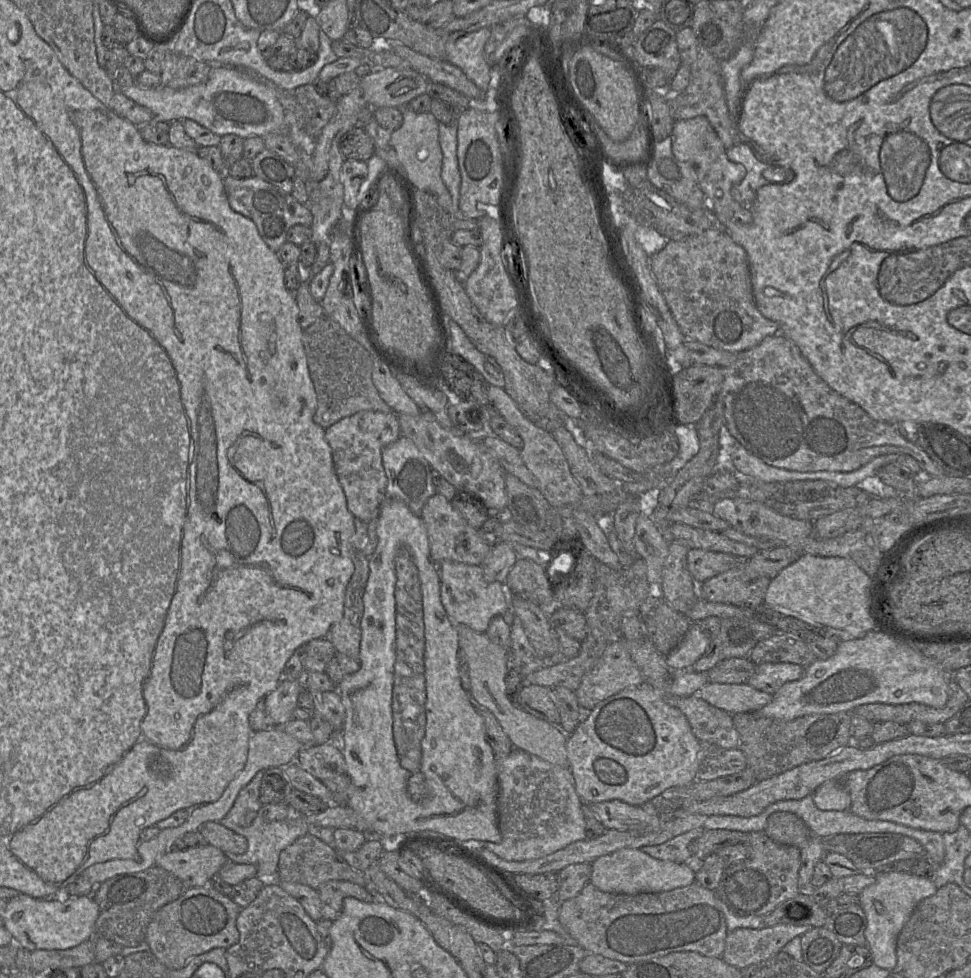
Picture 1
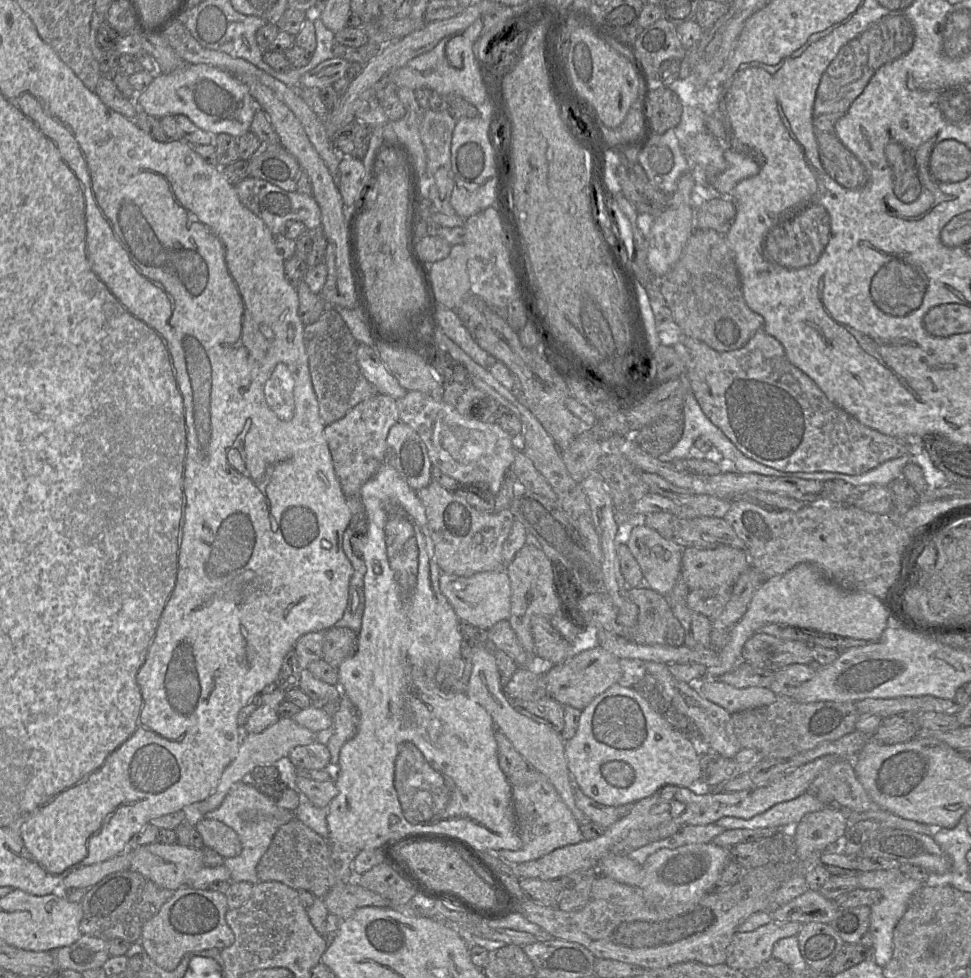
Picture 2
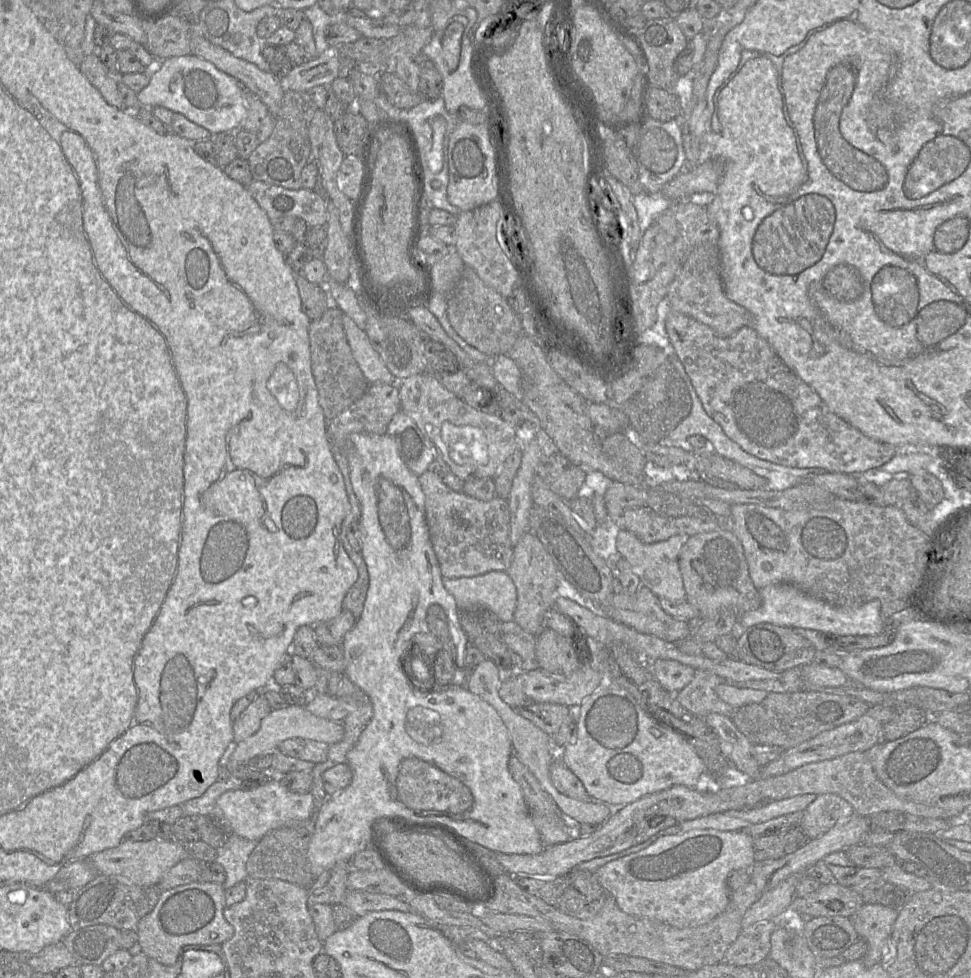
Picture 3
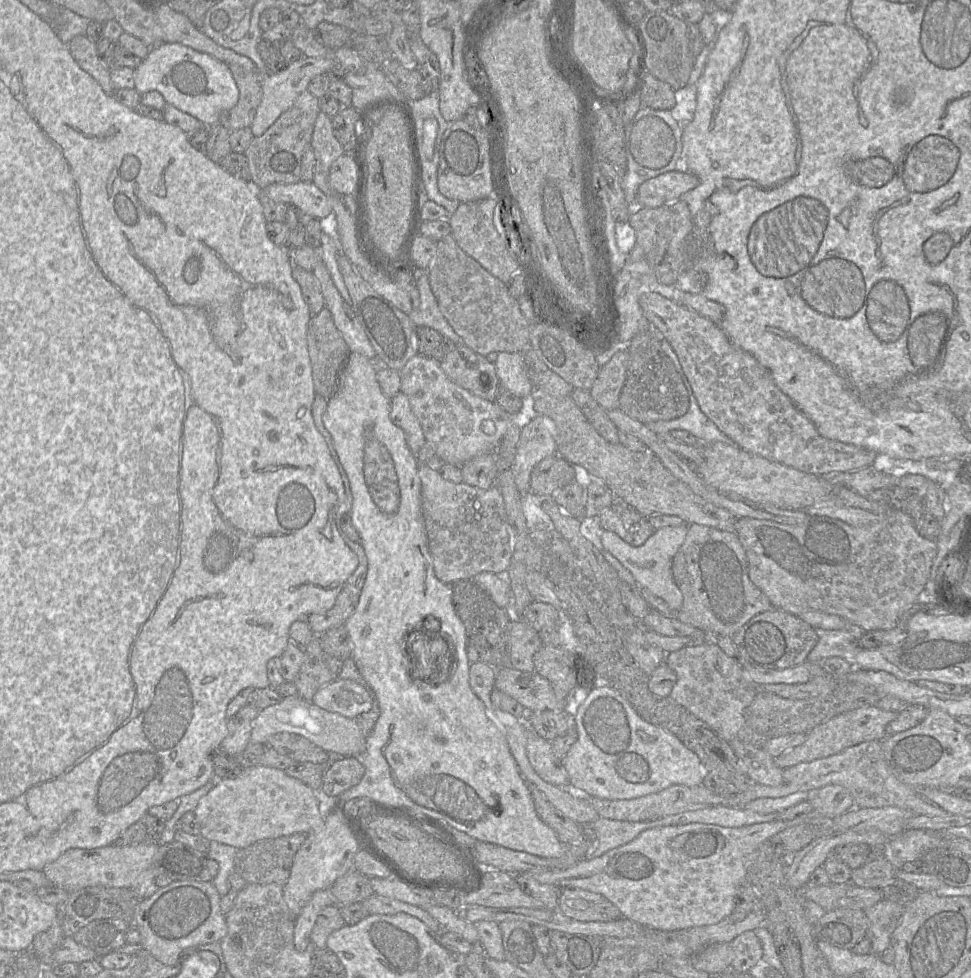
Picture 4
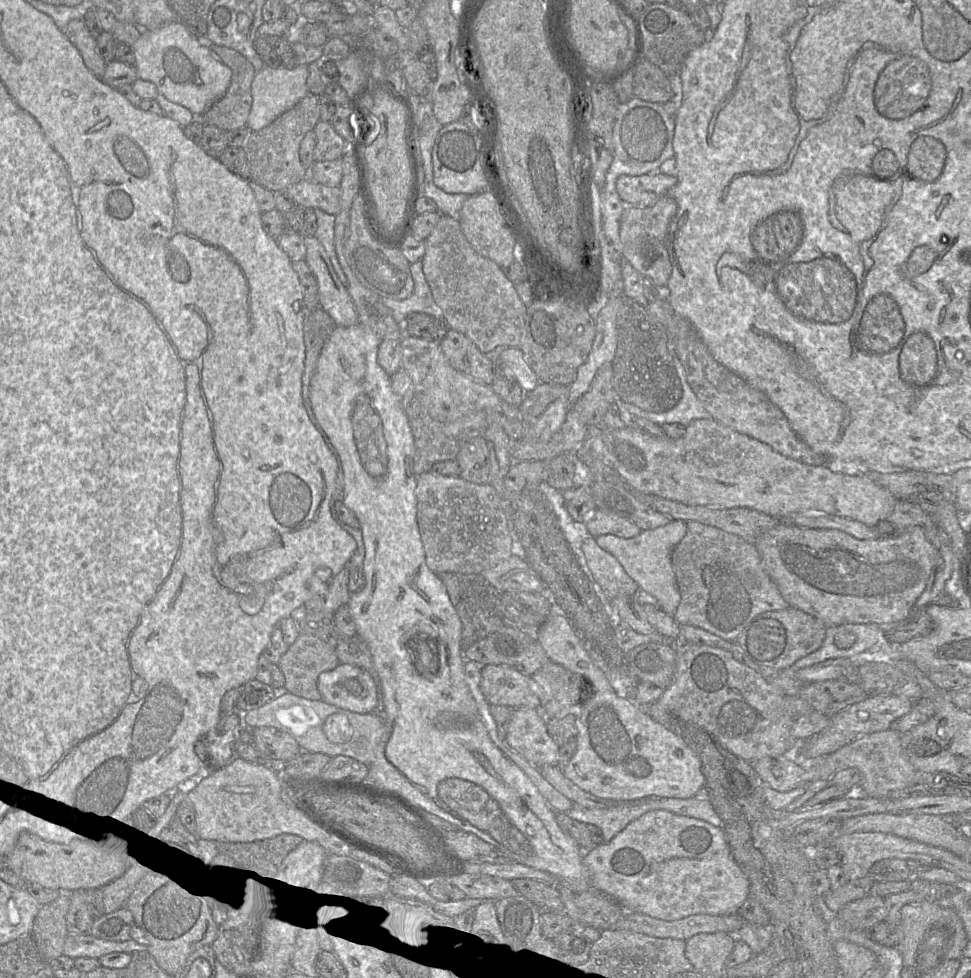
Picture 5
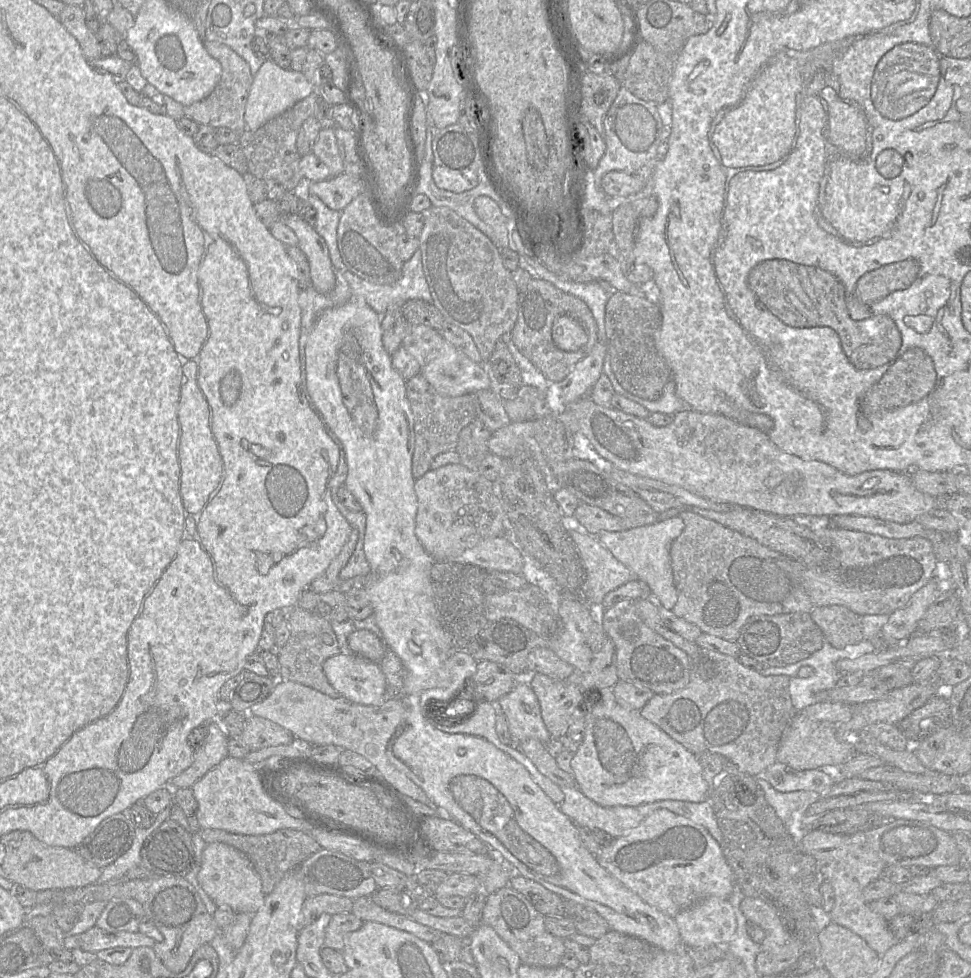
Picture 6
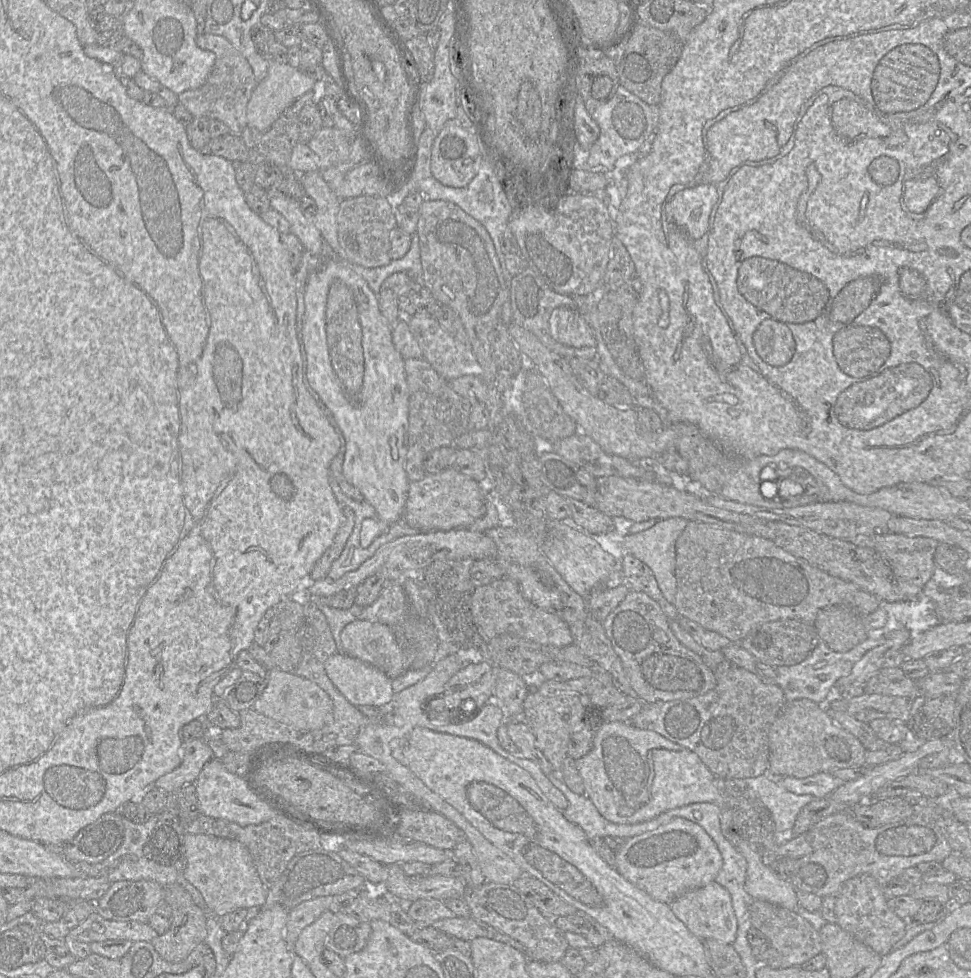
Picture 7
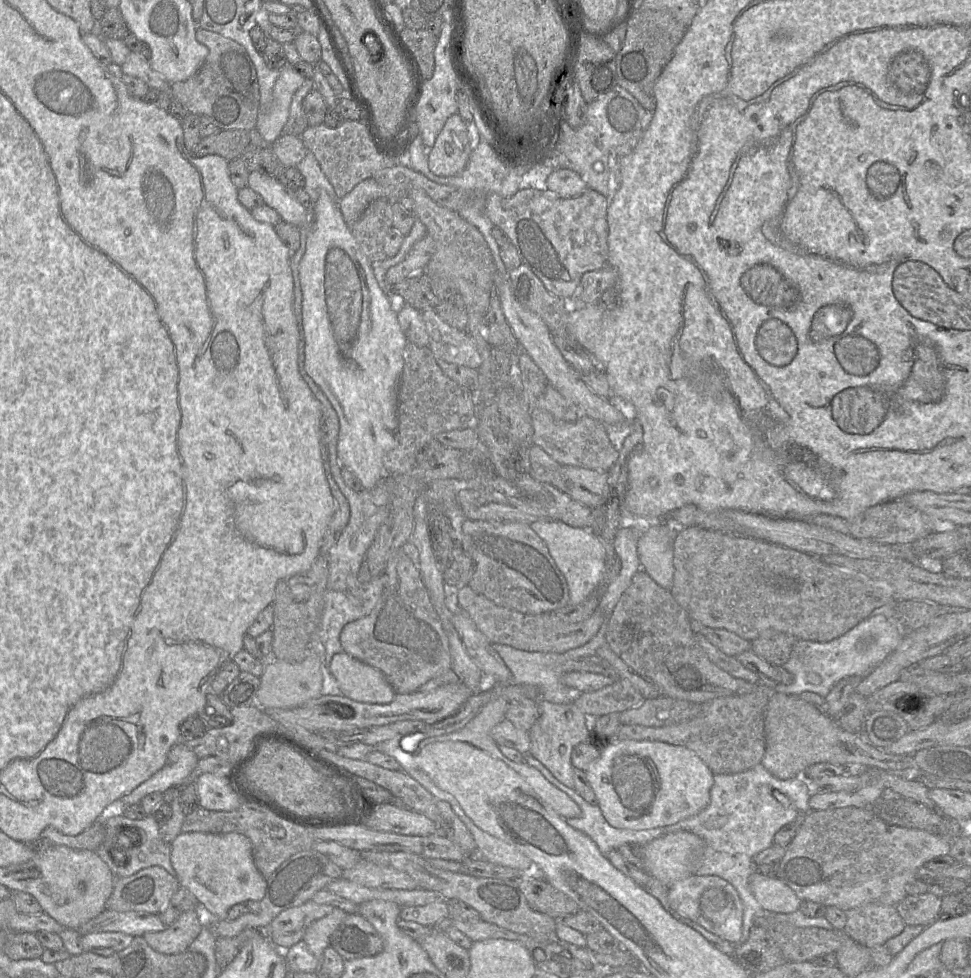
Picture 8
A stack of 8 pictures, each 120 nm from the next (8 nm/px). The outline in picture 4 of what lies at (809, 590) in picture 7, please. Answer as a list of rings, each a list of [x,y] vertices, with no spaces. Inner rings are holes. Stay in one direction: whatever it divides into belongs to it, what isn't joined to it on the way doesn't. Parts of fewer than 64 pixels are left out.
[[[695,523],[688,525],[686,538],[673,558],[672,573],[683,595],[683,604],[676,618],[705,632],[710,637],[731,637],[751,618],[773,609],[769,598],[753,584],[748,576],[747,556],[735,532]]]

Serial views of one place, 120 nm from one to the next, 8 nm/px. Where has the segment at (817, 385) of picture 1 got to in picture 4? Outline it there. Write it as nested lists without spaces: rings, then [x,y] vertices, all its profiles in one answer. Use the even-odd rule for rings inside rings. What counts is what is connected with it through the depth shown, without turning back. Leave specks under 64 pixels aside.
[[[658,292],[643,294],[639,303],[650,325],[669,341],[676,352],[702,412],[738,447],[769,461],[818,476],[872,466],[876,452],[821,436],[813,422],[777,387],[768,369],[752,354],[735,346],[719,325]]]

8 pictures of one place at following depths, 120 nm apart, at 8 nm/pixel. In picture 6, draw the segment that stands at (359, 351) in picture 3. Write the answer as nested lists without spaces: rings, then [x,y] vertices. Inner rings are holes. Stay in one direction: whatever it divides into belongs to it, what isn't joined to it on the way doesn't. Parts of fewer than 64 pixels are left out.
[[[281,216],[279,221],[293,230],[298,238],[297,246],[309,263],[311,286],[320,293],[331,292],[335,287],[335,269],[325,240],[301,216]]]

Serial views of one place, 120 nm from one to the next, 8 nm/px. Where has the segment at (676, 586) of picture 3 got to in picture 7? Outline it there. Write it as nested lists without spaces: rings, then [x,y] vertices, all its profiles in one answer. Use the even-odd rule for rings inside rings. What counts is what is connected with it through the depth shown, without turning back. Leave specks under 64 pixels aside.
[[[680,517],[662,519],[649,529],[636,534],[628,534],[618,539],[618,544],[616,545],[618,550],[632,554],[651,569],[664,598],[673,604],[676,596],[675,544],[688,522]]]

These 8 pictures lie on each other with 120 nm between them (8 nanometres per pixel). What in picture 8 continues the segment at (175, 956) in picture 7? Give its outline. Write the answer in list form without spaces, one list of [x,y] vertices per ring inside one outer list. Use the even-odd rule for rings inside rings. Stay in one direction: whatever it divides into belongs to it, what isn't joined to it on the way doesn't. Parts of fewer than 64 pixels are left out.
[[[196,910],[183,912],[178,919],[158,932],[147,932],[142,937],[158,953],[179,954],[185,952],[201,932],[203,926],[211,925],[205,913]]]

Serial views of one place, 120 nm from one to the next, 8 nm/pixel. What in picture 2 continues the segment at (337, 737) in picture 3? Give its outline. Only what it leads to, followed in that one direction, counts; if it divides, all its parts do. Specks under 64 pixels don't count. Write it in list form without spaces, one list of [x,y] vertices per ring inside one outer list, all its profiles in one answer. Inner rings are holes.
[[[279,718],[271,726],[259,733],[244,733],[237,757],[225,768],[219,784],[212,795],[201,802],[191,805],[188,814],[188,822],[195,823],[205,814],[217,809],[223,802],[231,787],[244,779],[247,779],[252,770],[262,764],[275,764],[280,759],[288,757],[290,751],[296,746],[308,745],[318,740],[318,735],[296,723],[292,718]]]

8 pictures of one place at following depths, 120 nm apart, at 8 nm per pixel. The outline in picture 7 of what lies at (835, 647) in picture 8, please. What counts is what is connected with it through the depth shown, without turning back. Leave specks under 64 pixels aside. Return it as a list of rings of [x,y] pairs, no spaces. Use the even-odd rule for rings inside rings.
[[[881,604],[871,614],[865,616],[864,621],[868,627],[868,637],[851,650],[847,652],[836,652],[830,649],[824,641],[819,640],[817,646],[802,662],[791,666],[778,666],[775,668],[776,675],[773,678],[760,676],[761,680],[765,684],[776,684],[780,686],[784,692],[786,702],[807,698],[819,705],[826,704],[834,695],[837,680],[849,675],[854,664],[866,652],[879,646],[885,639],[883,636],[883,627],[887,622],[887,614],[881,607]]]

